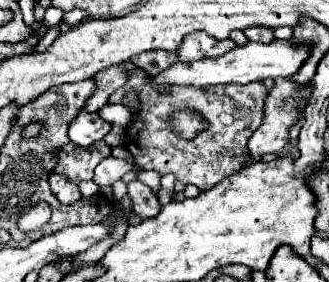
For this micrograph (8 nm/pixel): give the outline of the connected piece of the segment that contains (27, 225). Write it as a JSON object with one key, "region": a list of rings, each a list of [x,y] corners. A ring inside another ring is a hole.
{"region":[[[38,202],[22,214],[22,218],[18,220],[18,228],[20,230],[38,230],[50,220],[50,216],[52,216],[52,208],[44,202]]]}

